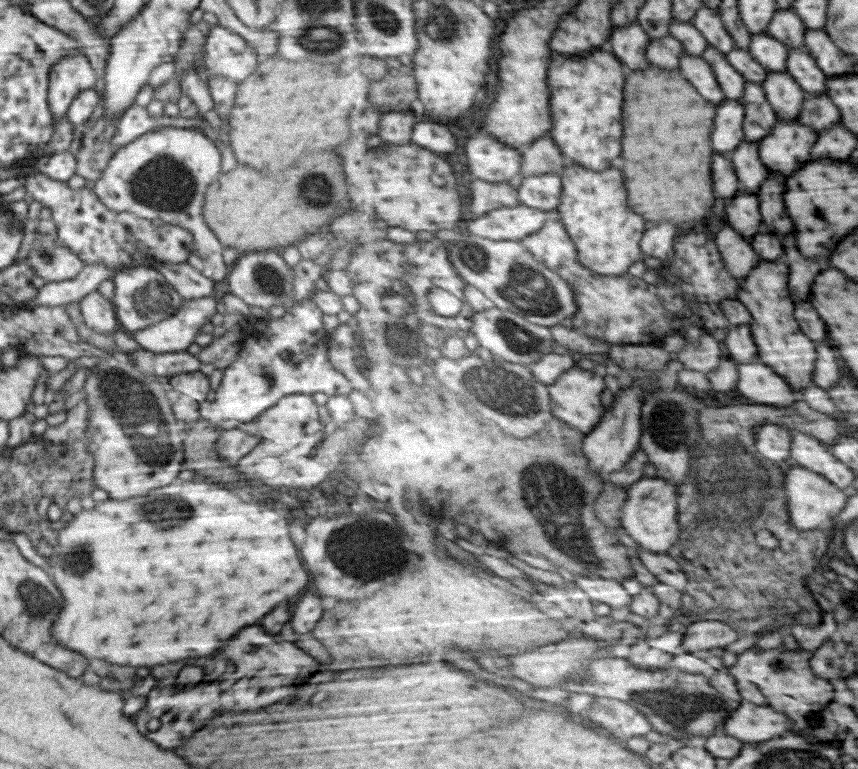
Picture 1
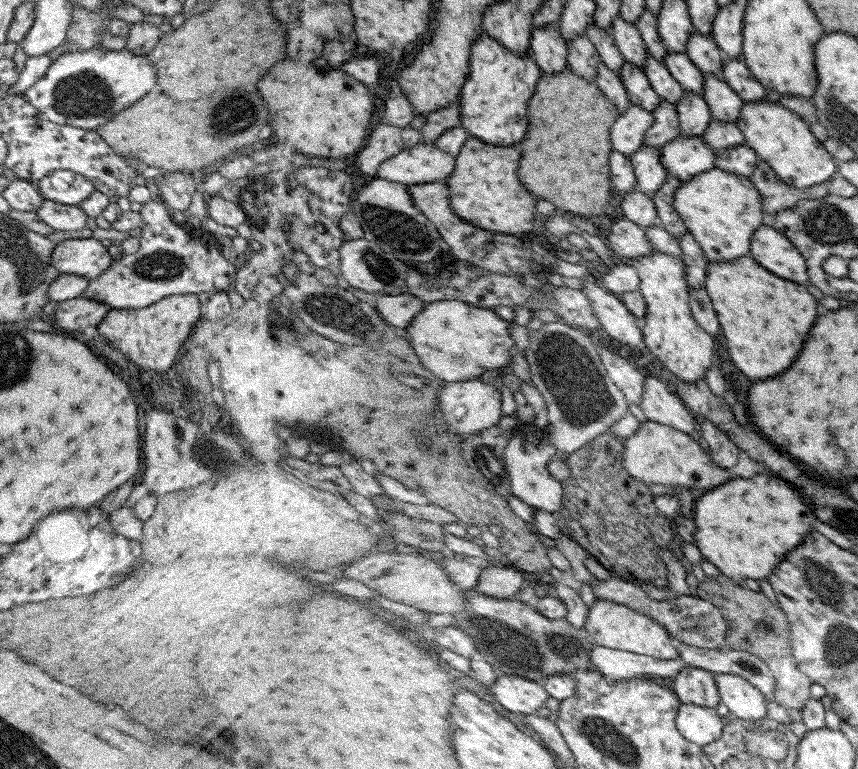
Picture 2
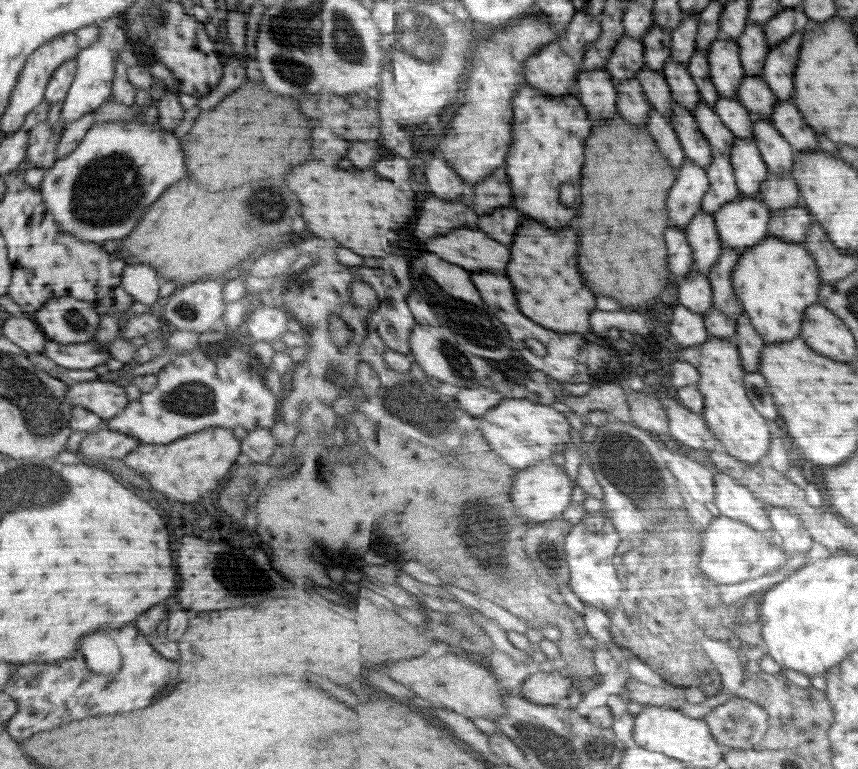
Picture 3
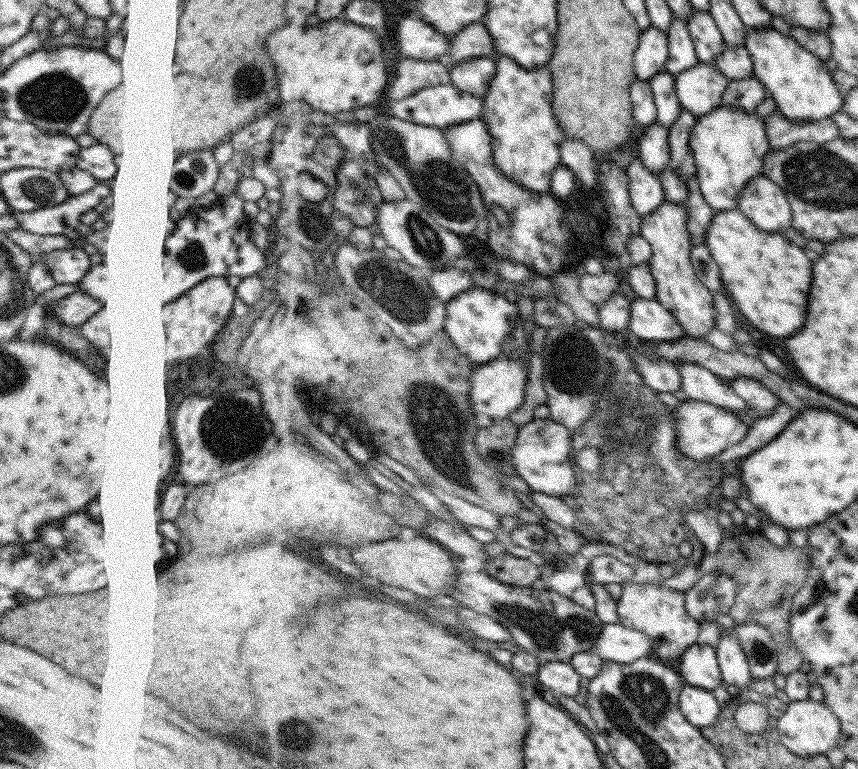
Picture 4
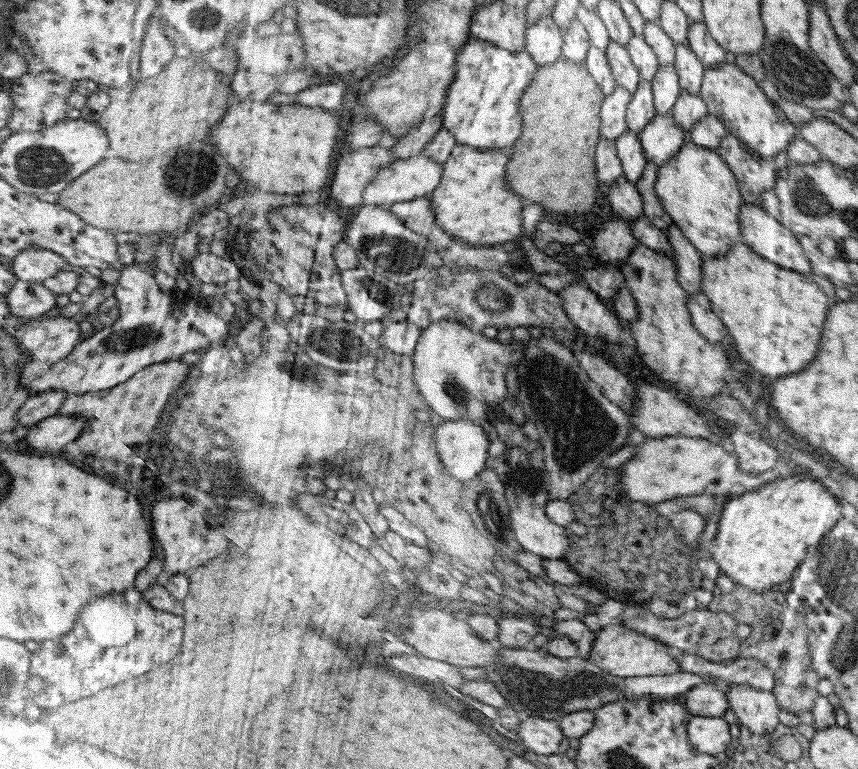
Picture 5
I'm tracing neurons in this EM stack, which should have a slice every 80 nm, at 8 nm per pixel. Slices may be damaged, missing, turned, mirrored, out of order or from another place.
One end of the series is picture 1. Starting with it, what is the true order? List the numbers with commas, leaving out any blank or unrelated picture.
1, 4, 3, 2, 5

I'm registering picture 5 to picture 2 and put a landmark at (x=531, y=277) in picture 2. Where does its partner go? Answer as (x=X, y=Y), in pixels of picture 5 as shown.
(x=517, y=284)

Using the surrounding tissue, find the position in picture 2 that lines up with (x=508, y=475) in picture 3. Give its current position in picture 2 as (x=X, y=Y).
(x=443, y=383)

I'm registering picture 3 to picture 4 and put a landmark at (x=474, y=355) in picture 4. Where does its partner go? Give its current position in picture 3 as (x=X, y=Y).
(x=522, y=454)

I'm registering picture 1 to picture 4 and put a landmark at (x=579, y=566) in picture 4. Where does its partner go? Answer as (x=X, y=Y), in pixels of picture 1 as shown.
(x=687, y=630)

